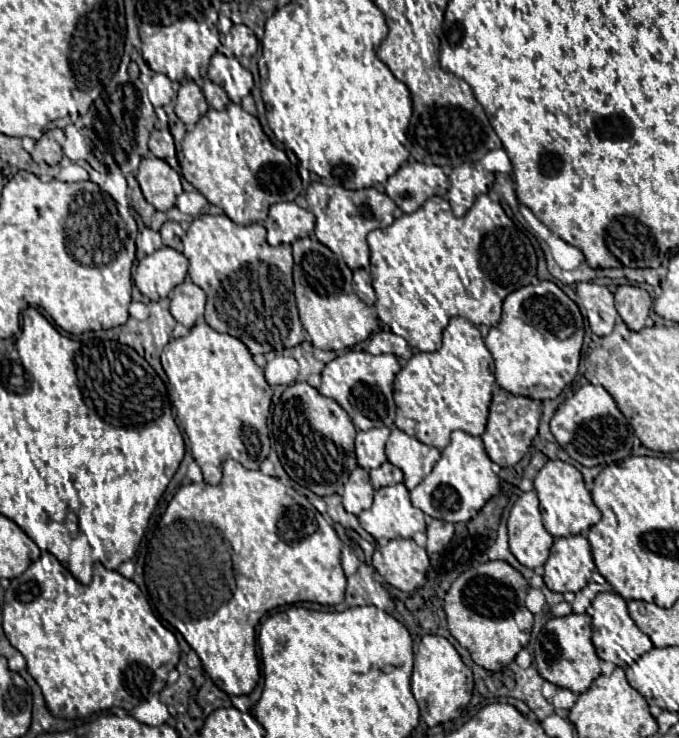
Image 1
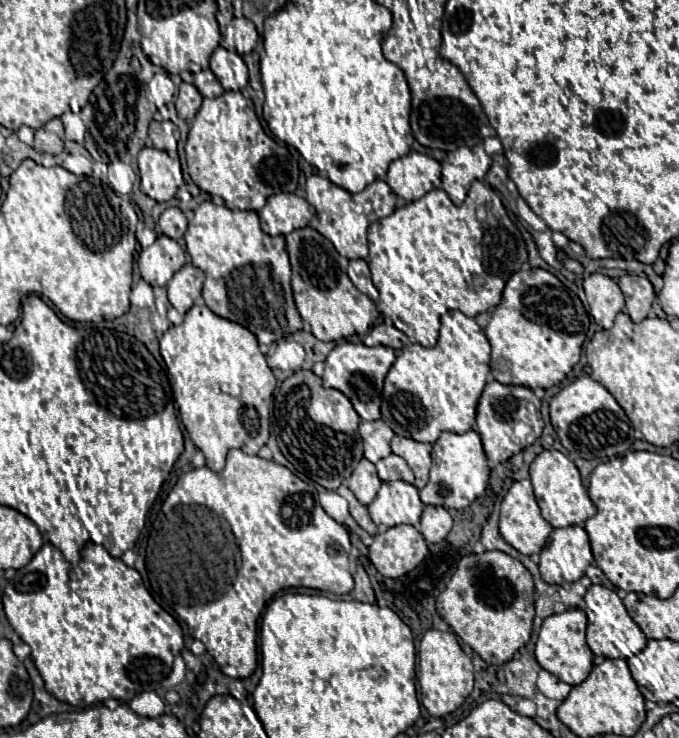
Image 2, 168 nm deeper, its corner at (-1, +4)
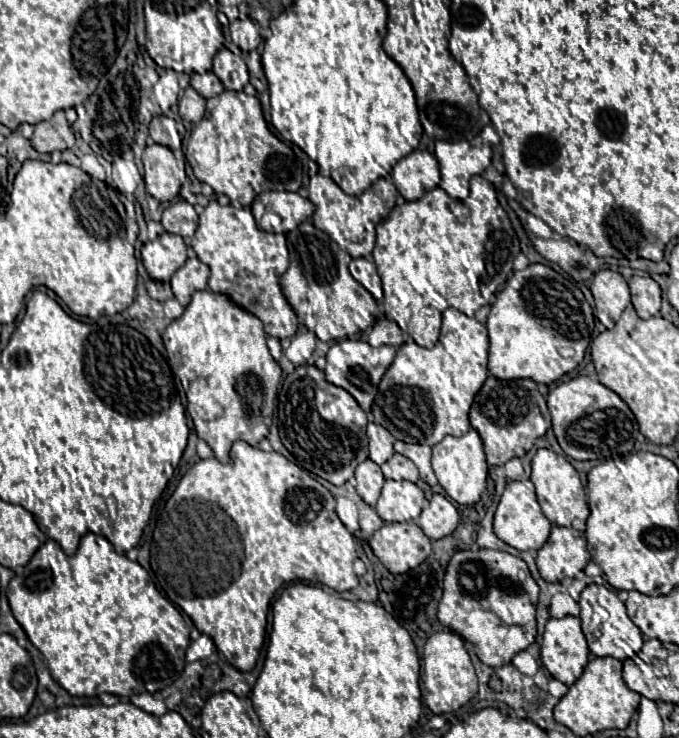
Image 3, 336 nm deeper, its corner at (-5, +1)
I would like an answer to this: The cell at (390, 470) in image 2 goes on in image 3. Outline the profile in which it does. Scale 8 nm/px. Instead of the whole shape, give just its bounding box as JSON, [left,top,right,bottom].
[382,454,418,482]

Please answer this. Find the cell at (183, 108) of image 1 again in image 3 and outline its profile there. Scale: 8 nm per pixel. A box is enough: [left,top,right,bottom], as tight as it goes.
[178,86,206,124]

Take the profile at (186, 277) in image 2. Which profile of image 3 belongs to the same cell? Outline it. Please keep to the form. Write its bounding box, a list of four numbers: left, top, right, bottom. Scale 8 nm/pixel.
[172,258,210,306]

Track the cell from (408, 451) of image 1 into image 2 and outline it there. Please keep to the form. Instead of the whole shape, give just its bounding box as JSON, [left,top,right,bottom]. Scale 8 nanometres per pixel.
[392,435,432,489]

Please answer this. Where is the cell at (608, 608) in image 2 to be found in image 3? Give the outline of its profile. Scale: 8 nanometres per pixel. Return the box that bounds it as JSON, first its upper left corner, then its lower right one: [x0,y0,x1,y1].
[580,584,644,658]

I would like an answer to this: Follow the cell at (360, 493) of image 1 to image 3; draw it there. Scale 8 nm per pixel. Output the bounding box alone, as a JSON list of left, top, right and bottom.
[356,458,384,506]

